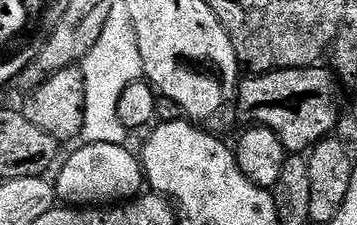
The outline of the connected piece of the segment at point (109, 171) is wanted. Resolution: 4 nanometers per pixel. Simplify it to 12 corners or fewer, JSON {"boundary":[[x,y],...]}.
{"boundary":[[84,143],[58,169],[67,206],[115,206],[145,188],[138,155]]}

